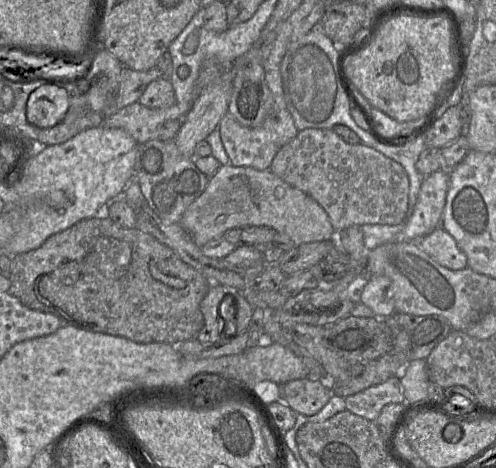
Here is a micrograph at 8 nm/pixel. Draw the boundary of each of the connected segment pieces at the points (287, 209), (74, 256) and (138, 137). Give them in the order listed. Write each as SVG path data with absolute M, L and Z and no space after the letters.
M231 164L221 165L209 178L207 187L187 207L179 224L191 235L198 248L212 240L221 239L226 231L240 227L272 228L290 237L296 244L333 241L337 233L326 211L313 198L275 176L270 169L256 170Z
M93 217L81 220L66 230L53 234L37 249L12 256L8 279L10 281L10 293L14 297L31 310L56 316L60 321L60 327L73 326L91 332L124 337L141 344L154 342L174 344L196 339L204 325L200 303L210 288L210 283L204 276L183 262L172 249L159 242L152 235L137 228L124 228L117 225L109 217Z
M138 102L127 105L104 119L106 128L120 128L127 132L138 144L157 138L159 124L167 120L180 120L192 106L187 102L175 103L167 108L148 108Z

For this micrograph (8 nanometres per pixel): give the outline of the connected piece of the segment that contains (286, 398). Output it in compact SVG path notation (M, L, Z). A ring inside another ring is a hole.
M302 378L279 384L279 400L297 414L316 414L327 404L331 396L331 389L319 379Z

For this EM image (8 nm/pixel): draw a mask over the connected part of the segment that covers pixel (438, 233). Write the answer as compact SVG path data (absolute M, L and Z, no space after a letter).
M442 226L415 242L441 266L450 270L462 270L468 267L465 253Z

